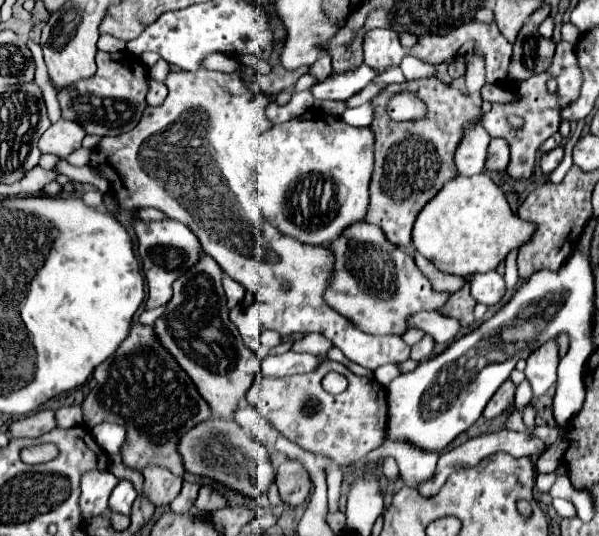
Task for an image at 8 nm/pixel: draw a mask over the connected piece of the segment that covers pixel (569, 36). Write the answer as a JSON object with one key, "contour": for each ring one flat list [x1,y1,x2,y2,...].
{"contour":[[564,23,560,33,562,33,562,39,568,43,576,43,580,39,580,29,576,29,572,23]]}

